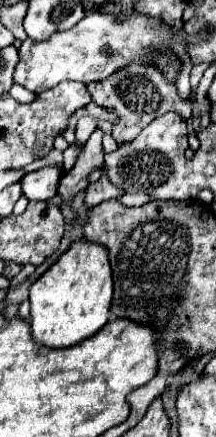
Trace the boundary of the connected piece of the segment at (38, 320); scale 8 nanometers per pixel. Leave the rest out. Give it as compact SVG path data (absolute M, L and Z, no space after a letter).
M73 241L71 247L31 285L31 331L47 347L71 347L95 335L109 321L113 277L109 251L101 243Z

